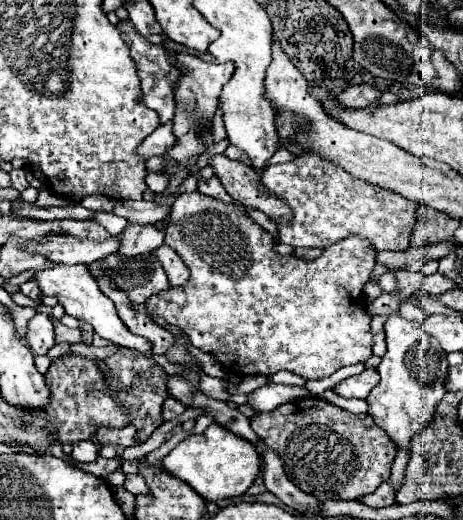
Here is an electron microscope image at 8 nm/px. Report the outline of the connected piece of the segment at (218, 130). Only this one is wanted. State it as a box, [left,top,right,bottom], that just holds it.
[213,104,227,142]

